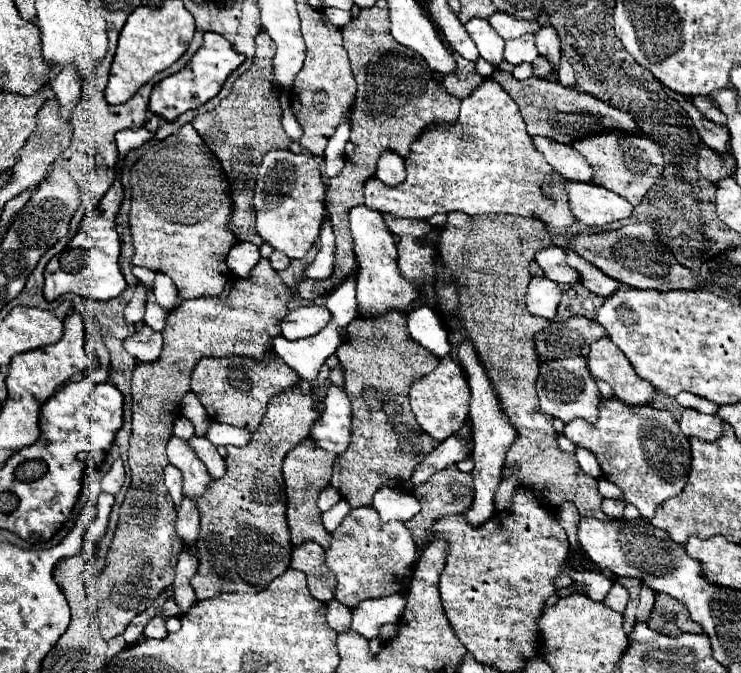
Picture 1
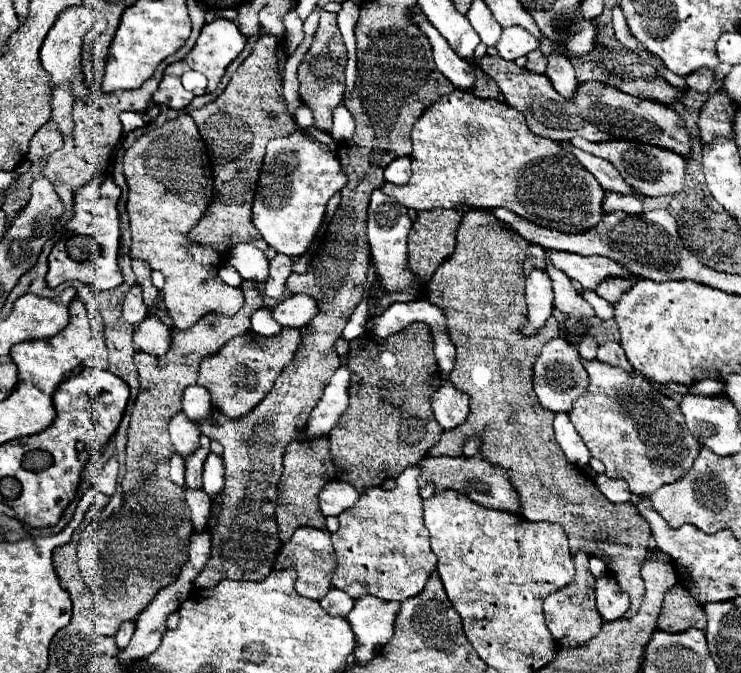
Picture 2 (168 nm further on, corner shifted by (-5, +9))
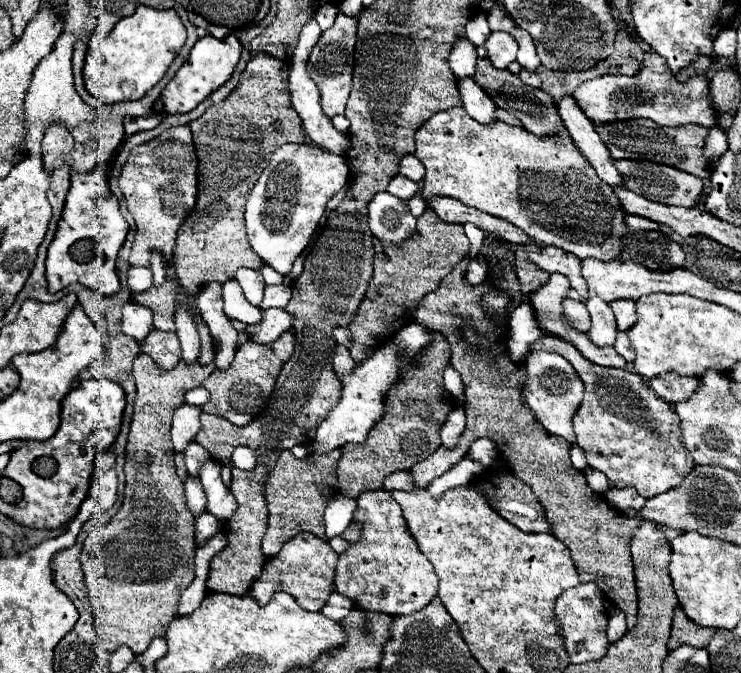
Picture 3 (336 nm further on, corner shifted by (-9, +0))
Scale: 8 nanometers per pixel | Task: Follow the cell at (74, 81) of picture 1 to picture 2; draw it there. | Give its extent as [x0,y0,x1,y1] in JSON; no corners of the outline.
[51,83,75,137]

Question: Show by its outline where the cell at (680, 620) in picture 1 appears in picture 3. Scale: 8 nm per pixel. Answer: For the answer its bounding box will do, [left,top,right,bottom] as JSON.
[667,606,715,650]

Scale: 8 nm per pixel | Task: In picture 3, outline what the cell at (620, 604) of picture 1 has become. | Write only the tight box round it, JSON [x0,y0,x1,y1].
[607,606,627,642]

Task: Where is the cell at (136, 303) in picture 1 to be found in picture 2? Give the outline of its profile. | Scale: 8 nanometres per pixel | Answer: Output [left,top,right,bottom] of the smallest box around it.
[123,285,149,325]

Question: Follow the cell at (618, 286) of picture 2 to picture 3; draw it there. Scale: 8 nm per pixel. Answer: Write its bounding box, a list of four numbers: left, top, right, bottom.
[611,300,635,330]

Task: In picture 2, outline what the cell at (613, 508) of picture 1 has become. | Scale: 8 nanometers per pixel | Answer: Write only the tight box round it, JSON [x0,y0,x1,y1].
[595,475,631,503]

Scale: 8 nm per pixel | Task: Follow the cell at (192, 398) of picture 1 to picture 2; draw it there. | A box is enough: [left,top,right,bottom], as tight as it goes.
[185,437,209,489]

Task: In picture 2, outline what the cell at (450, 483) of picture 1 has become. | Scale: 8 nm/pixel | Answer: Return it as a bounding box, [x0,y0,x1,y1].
[419,455,521,515]

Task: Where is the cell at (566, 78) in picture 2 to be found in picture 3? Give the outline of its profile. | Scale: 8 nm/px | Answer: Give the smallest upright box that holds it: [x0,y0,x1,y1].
[557,94,621,186]

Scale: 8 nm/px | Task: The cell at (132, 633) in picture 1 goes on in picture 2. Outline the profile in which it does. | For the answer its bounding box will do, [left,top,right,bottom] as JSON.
[115,623,135,649]

